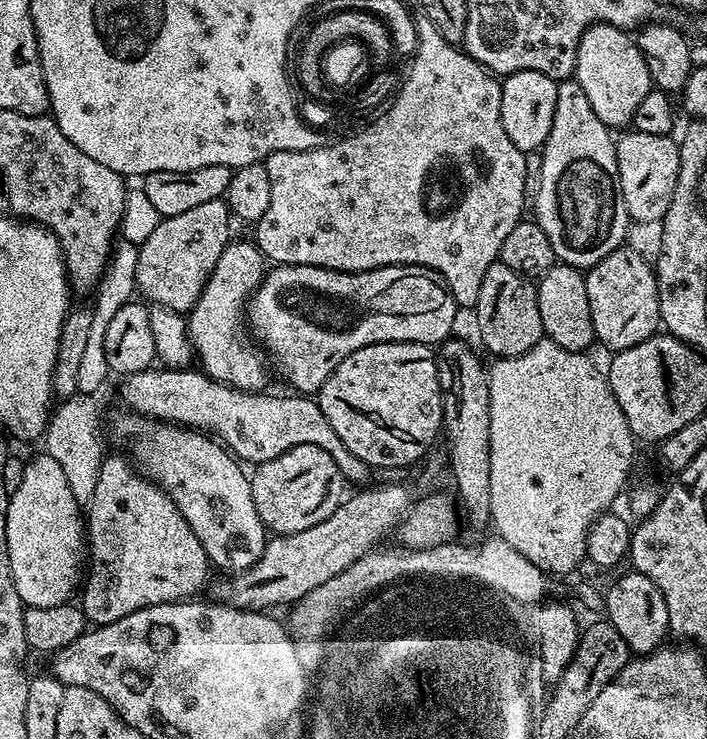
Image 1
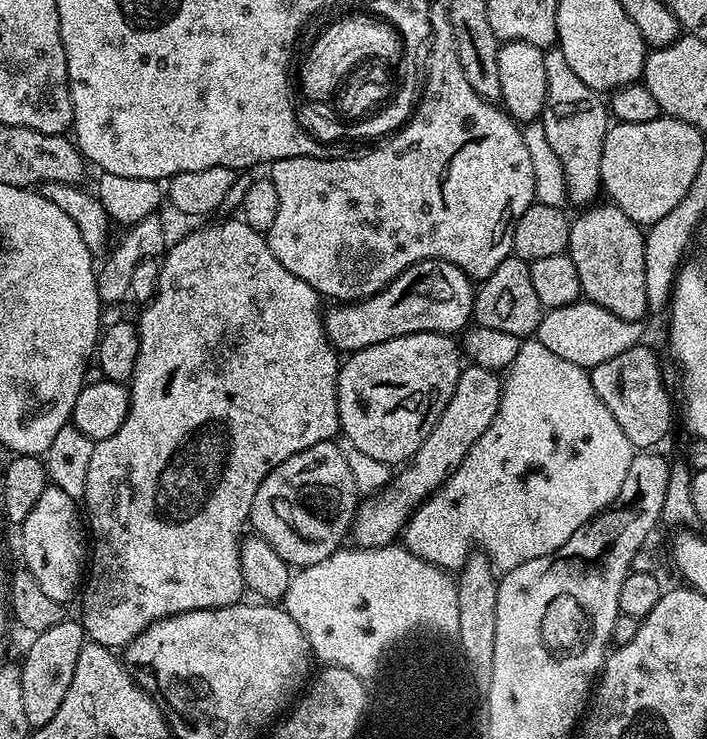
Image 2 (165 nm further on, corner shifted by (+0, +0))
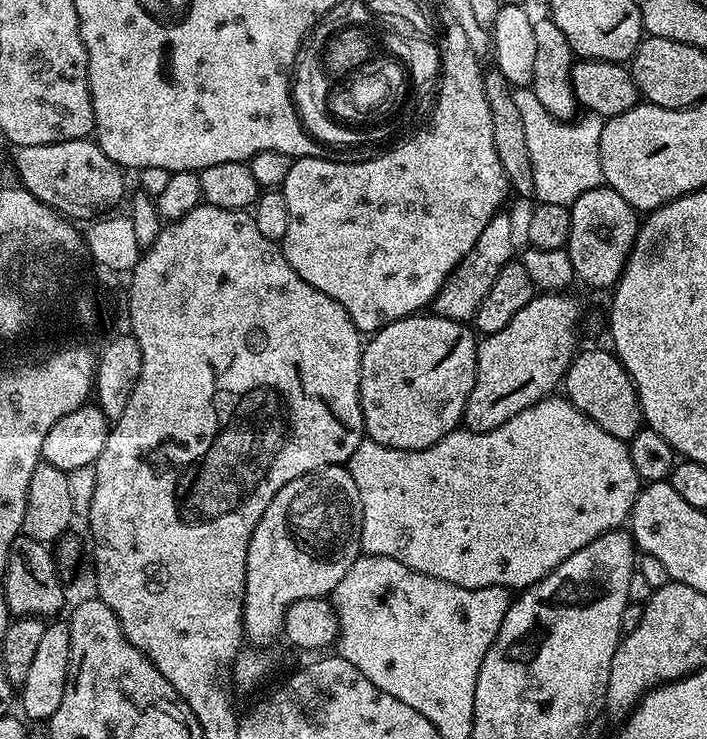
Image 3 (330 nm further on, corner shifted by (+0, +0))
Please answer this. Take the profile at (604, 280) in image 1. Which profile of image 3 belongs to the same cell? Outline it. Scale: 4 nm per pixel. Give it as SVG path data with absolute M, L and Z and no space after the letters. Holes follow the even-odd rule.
M601 186L586 190L570 205L570 234L566 251L574 262L576 280L592 288L615 289L624 272L624 264L636 240L638 213L614 189Z

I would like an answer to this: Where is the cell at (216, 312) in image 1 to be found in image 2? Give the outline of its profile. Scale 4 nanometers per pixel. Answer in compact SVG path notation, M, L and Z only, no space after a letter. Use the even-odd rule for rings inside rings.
M235 219L208 224L182 237L173 248L171 245L163 253L156 293L140 308L140 320L136 324L140 345L138 362L134 362L130 381L128 413L122 426L118 426L110 438L95 441L94 454L90 454L90 470L86 470L86 490L82 497L86 528L90 533L90 571L78 600L78 619L84 625L85 637L103 648L123 649L138 634L142 634L142 630L167 616L241 603L246 589L242 578L240 542L245 531L243 528L246 528L252 514L258 486L262 486L266 474L270 474L274 466L286 462L286 458L323 440L332 440L340 432L336 379L342 360L324 329L324 312L320 308L322 297L309 284L302 282L302 278L290 274L278 258L274 258L265 233L256 232L243 219Z

